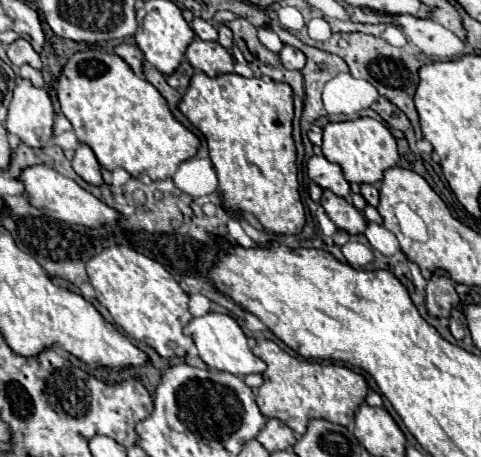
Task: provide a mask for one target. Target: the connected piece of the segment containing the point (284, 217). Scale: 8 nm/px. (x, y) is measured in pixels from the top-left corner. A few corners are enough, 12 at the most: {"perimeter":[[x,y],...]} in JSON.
{"perimeter":[[196,71],[180,111],[224,209],[296,235],[292,89]]}

